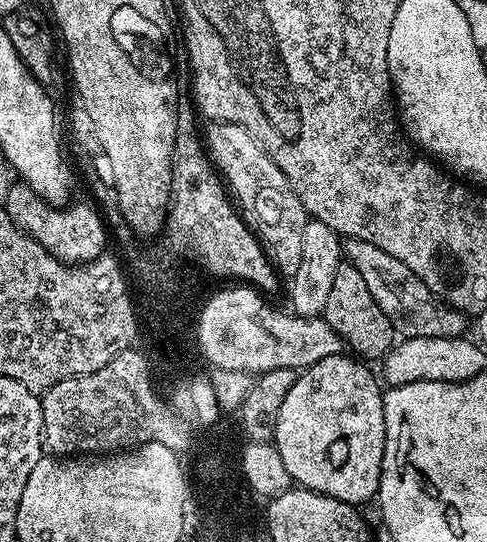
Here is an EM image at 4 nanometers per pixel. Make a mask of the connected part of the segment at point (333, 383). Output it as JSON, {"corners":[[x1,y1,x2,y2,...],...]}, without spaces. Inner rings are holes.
{"corners":[[342,354,328,356,295,377,292,388,288,388,288,396,284,396,284,404,280,404,272,445,280,452,284,468,288,468,291,479,299,487,314,490,324,496,332,496,358,508,361,507,361,502,366,502,369,498,371,501,377,495,382,475,386,443,382,403,384,390,376,374,374,379,373,372,366,367,369,365,363,364,355,357,346,357]]}

